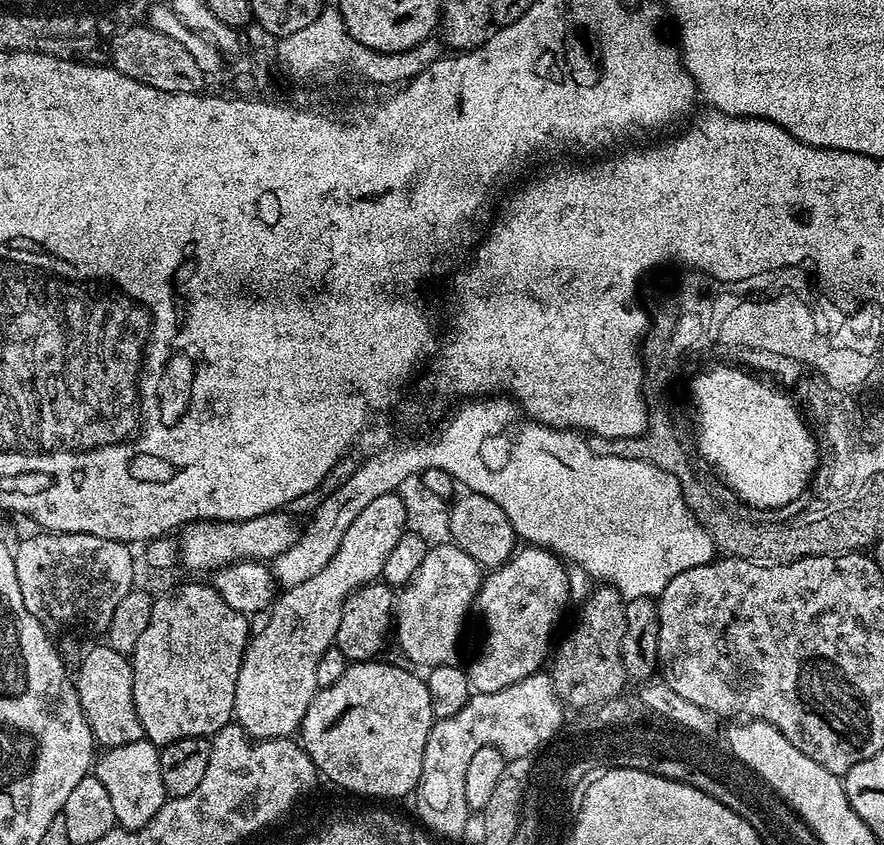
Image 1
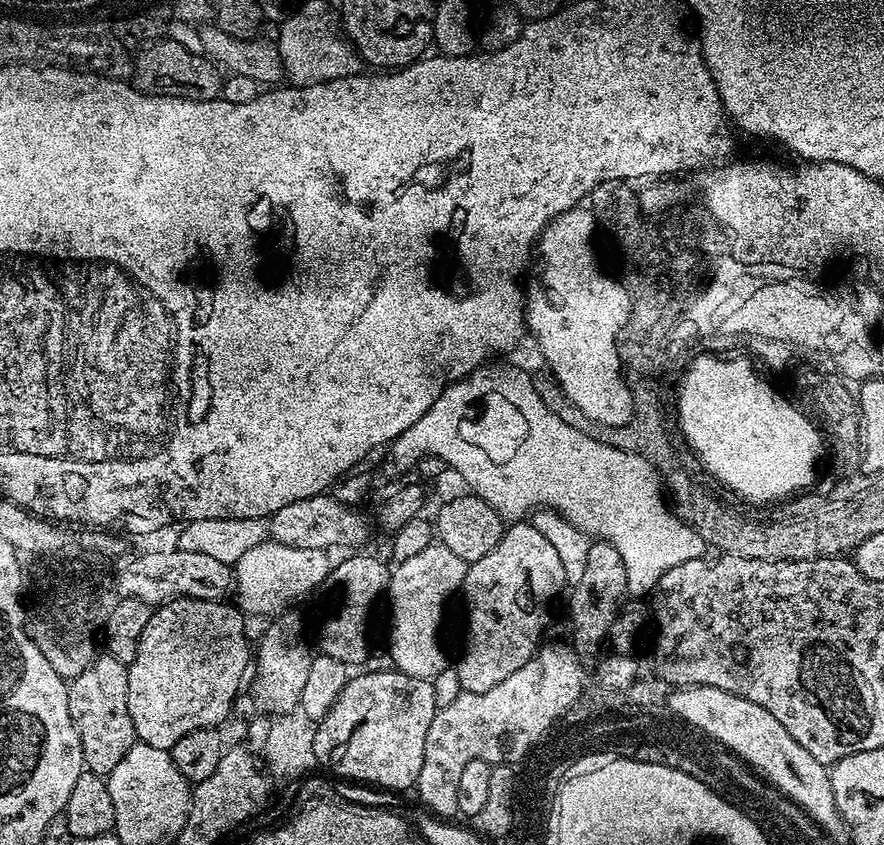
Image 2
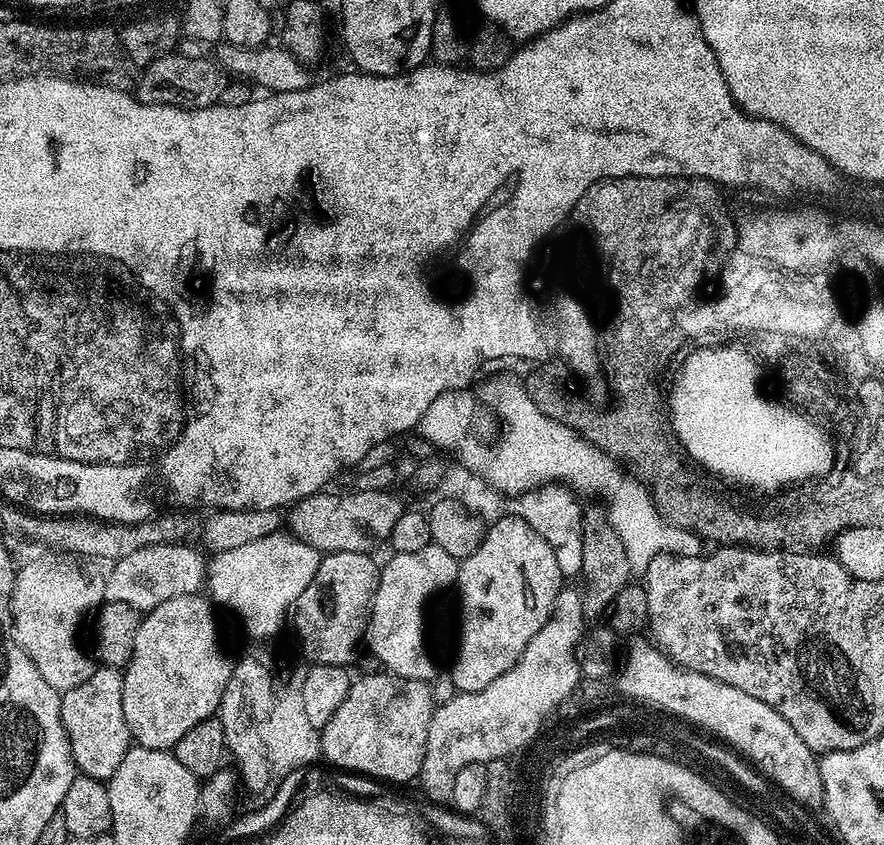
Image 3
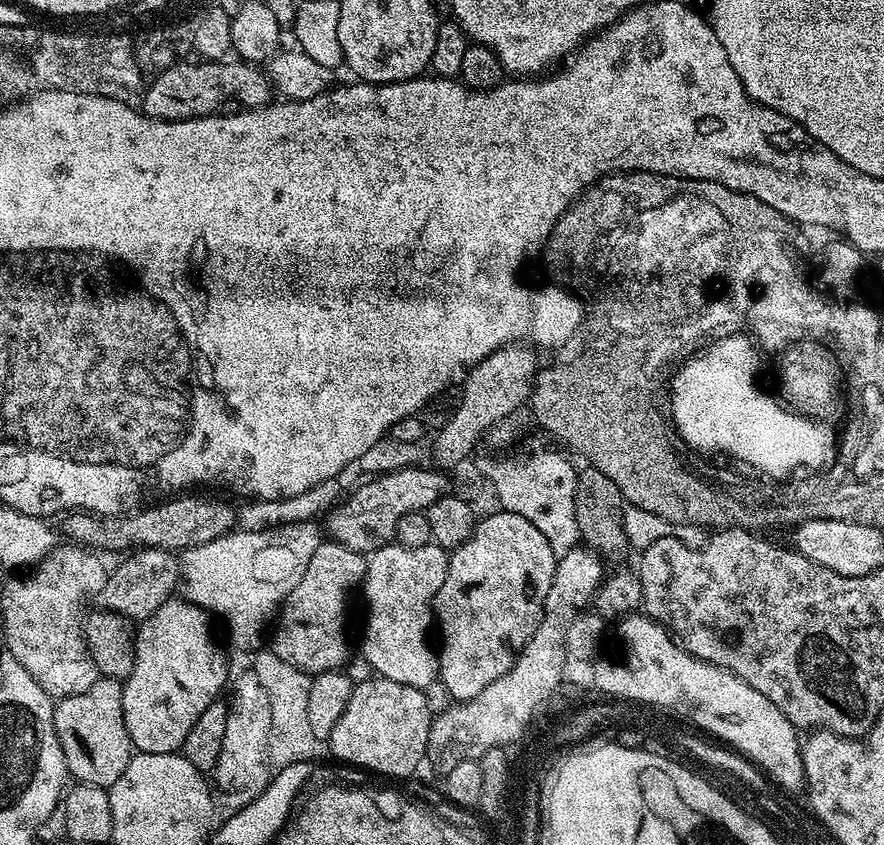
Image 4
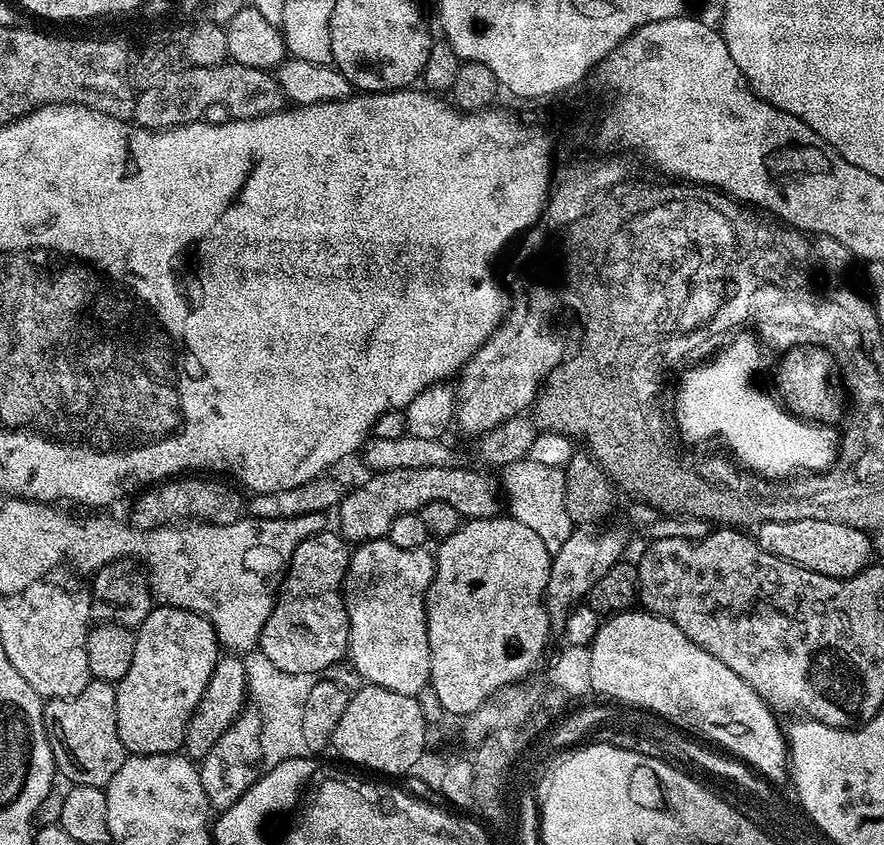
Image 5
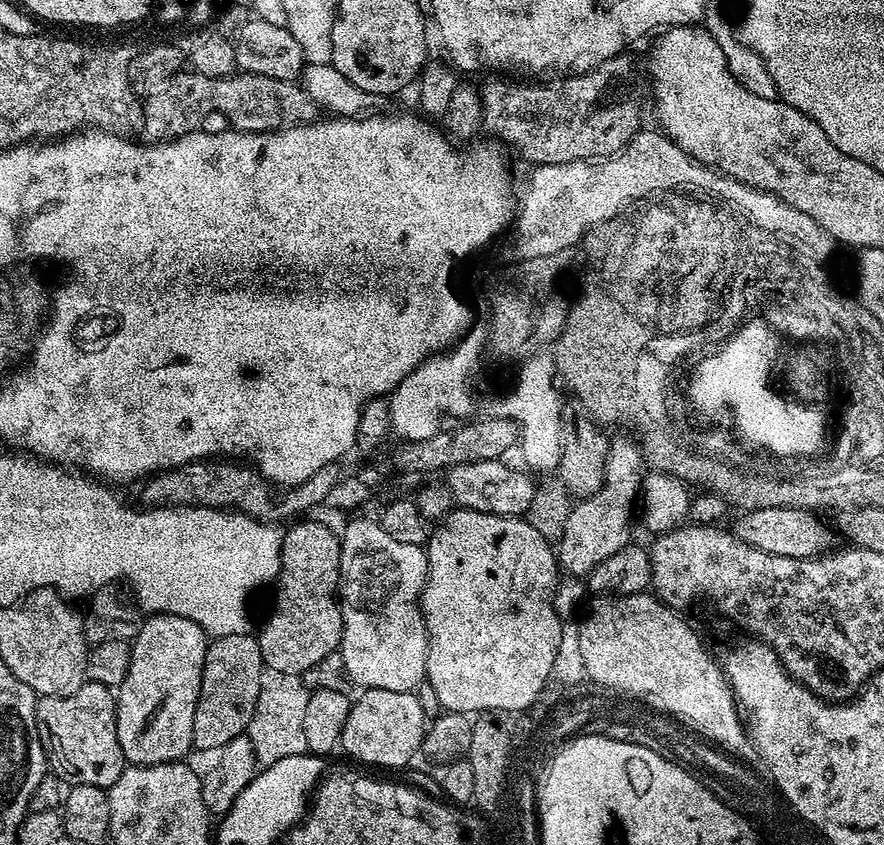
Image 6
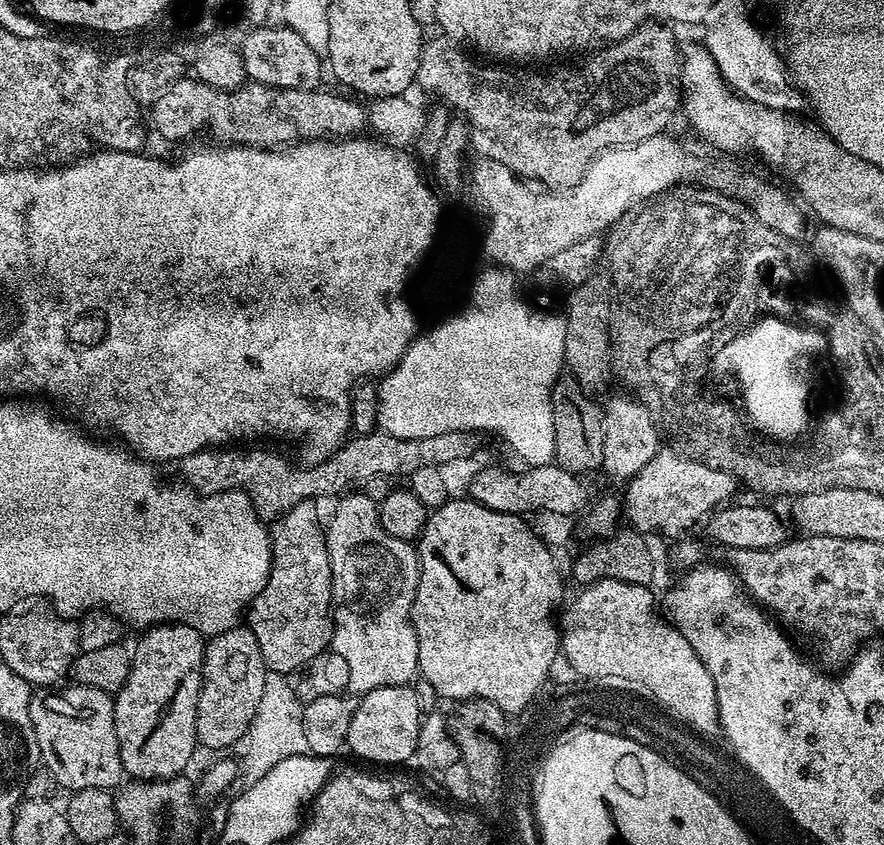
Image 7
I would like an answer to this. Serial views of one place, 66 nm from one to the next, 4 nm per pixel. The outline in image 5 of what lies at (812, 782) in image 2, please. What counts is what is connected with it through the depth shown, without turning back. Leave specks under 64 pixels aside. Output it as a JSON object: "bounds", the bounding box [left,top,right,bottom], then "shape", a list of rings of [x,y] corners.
{"bounds":[592,610,786,781],"shape":[[[647,610],[636,611],[613,612],[603,621],[604,631],[600,632],[596,641],[592,660],[592,680],[595,680],[596,688],[624,696],[628,700],[655,705],[662,712],[671,712],[677,720],[684,721],[687,717],[688,723],[704,728],[709,735],[728,744],[728,753],[742,760],[745,765],[753,764],[765,781],[785,776],[786,732],[782,724],[780,728],[776,721],[777,713],[768,701],[762,699],[741,676],[734,674],[726,662],[702,650],[702,646],[688,638],[674,621]]]}

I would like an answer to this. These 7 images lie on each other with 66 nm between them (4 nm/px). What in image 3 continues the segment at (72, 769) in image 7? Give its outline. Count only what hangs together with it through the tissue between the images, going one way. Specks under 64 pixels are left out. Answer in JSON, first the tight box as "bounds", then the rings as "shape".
{"bounds":[60,666,134,782],"shape":[[[100,666],[81,685],[65,691],[60,698],[62,726],[68,735],[76,771],[81,776],[107,782],[114,770],[122,766],[134,741],[126,726],[126,714],[122,714],[122,686],[124,674],[121,669]]]}

